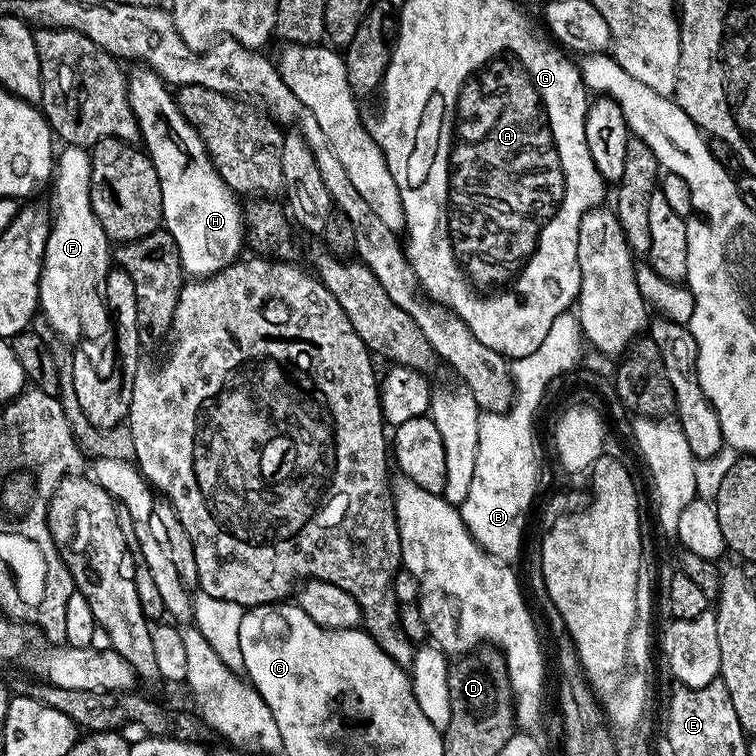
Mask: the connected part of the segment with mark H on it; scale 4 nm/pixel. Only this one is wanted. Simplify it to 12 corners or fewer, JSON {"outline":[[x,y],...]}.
{"outline":[[155,70],[127,73],[163,227],[189,277],[235,264],[246,216]]}

